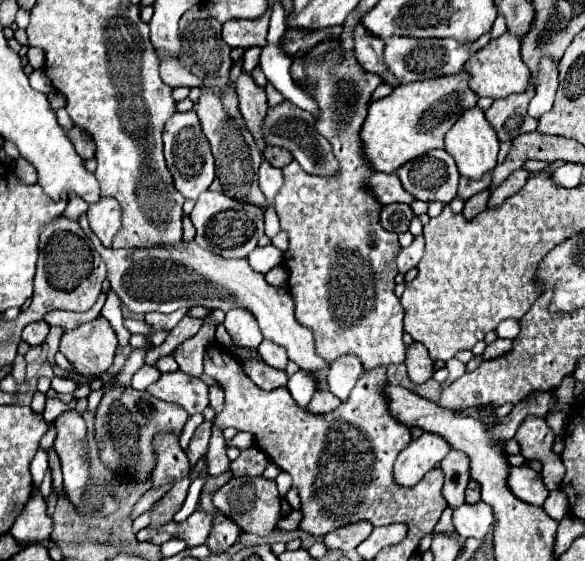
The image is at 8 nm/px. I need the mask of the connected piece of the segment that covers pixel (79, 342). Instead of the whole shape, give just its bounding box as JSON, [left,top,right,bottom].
[59,317,117,377]

